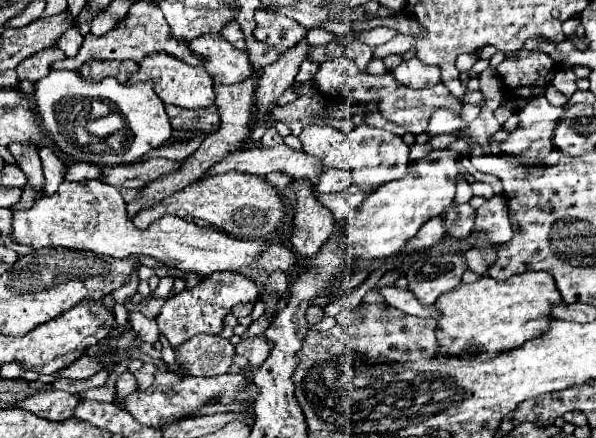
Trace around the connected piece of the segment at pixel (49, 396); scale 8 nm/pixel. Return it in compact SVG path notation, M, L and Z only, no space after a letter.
M41 391L25 401L21 401L17 407L33 411L35 415L47 417L51 421L63 421L73 415L73 409L77 407L79 397L67 391Z

